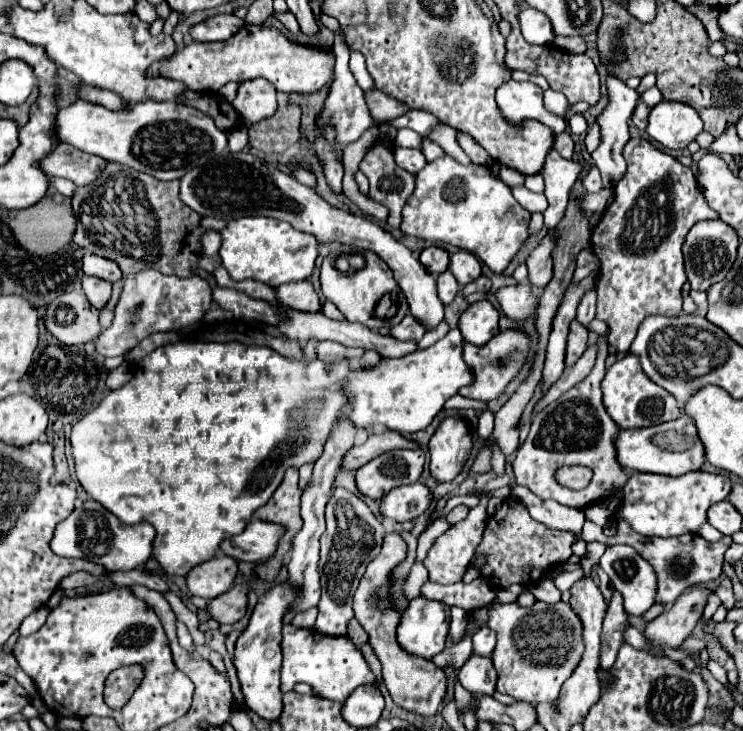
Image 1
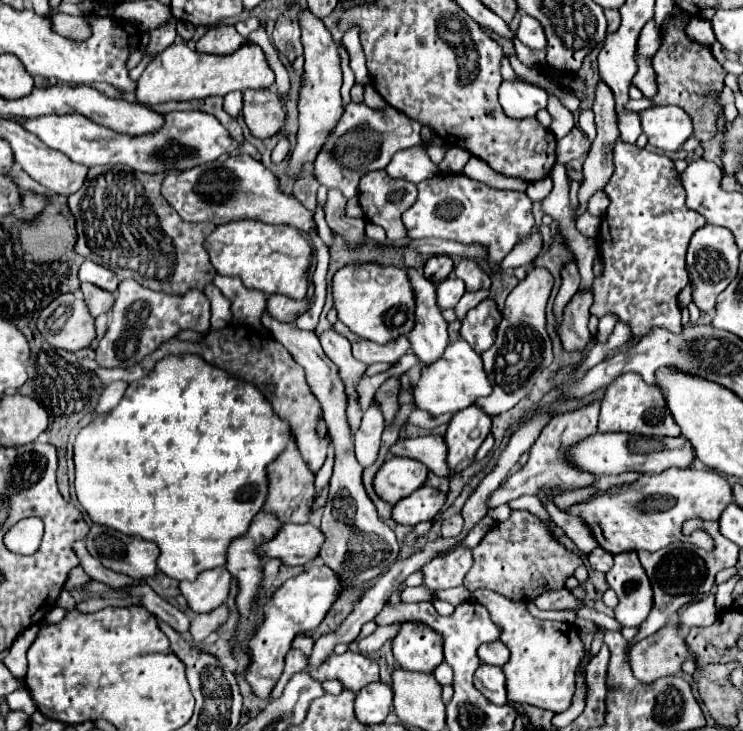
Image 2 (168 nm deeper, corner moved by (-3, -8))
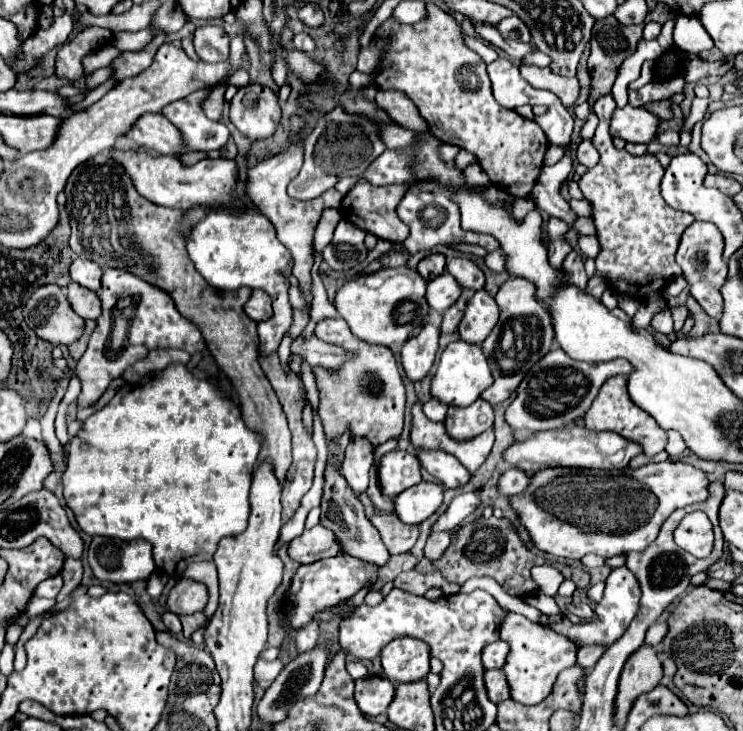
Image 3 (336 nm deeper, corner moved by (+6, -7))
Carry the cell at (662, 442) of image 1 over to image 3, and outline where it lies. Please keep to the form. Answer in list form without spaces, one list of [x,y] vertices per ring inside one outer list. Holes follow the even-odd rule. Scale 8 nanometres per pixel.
[[[570,425],[558,431],[534,433],[524,441],[514,441],[504,449],[502,459],[522,471],[540,471],[544,467],[590,467],[590,469],[624,469],[634,455],[640,455],[642,447],[618,433],[594,433],[580,425]]]

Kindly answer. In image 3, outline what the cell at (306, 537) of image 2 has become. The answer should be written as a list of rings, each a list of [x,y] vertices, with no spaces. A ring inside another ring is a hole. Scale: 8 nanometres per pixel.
[[[320,525],[292,539],[288,547],[288,555],[298,563],[314,563],[318,559],[334,557],[340,553],[342,553],[342,543],[338,543],[338,537],[330,529]]]

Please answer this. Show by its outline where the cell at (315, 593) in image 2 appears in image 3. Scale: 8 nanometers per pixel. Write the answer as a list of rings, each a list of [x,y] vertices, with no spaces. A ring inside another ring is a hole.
[[[336,555],[330,559],[320,559],[310,565],[302,565],[292,581],[292,587],[286,595],[286,621],[294,627],[302,627],[308,623],[318,611],[326,607],[334,607],[342,603],[344,599],[356,595],[360,589],[364,589],[368,583],[378,579],[378,565],[374,563],[362,563],[362,559],[354,559],[352,555]]]

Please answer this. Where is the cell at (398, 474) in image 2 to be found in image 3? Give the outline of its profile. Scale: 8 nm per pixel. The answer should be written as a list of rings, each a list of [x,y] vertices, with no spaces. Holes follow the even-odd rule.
[[[394,449],[386,453],[378,467],[378,481],[380,489],[388,497],[396,497],[404,489],[422,481],[420,475],[420,461],[412,451]]]

